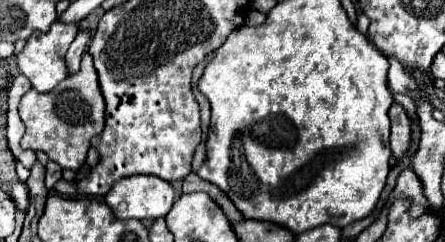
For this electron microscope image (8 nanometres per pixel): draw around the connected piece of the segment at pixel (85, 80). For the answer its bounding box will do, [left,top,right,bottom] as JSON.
[20,52,104,170]

